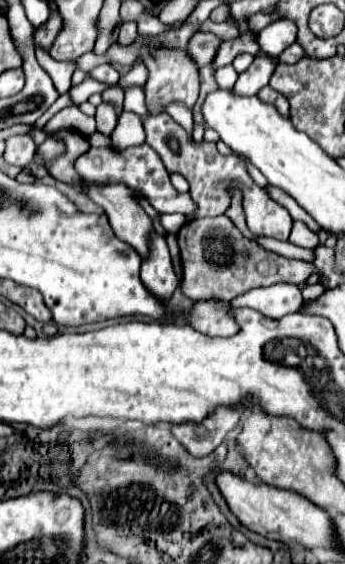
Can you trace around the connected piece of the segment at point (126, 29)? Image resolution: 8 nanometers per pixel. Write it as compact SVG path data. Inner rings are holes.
M134 21L124 22L120 27L117 42L121 45L130 45L138 36L137 25Z

